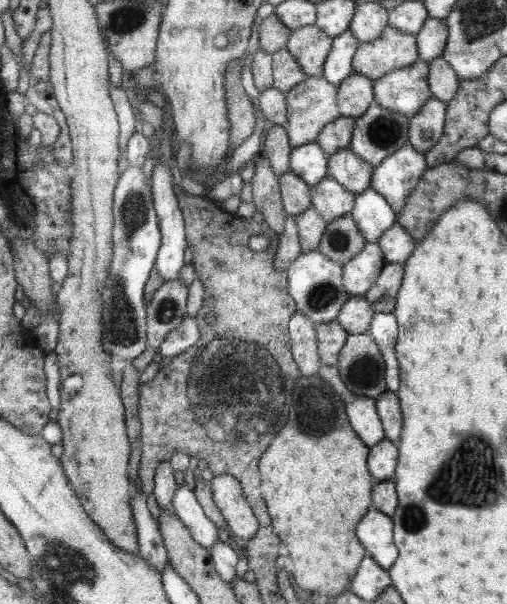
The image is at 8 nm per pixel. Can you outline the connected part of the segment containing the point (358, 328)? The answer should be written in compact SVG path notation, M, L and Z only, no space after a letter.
M350 296L350 300L346 302L336 321L346 329L349 336L365 334L369 332L375 314L363 296Z

